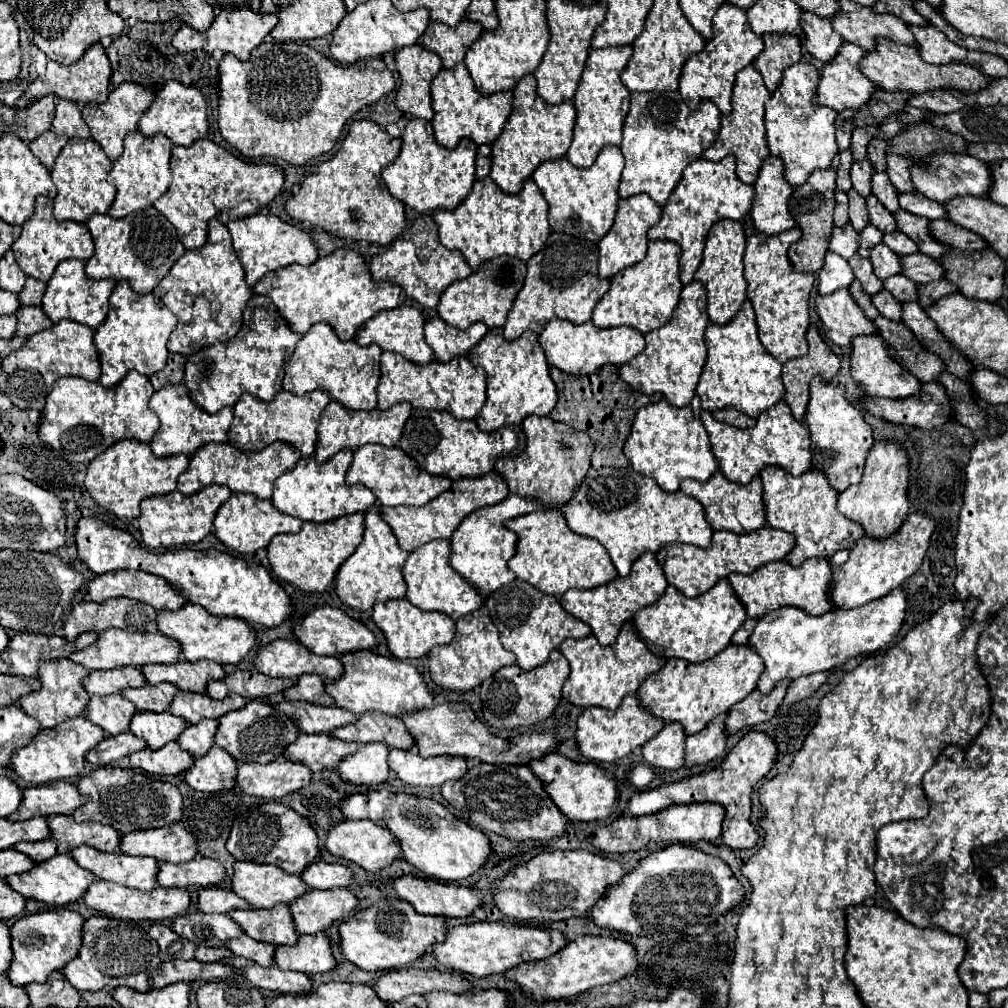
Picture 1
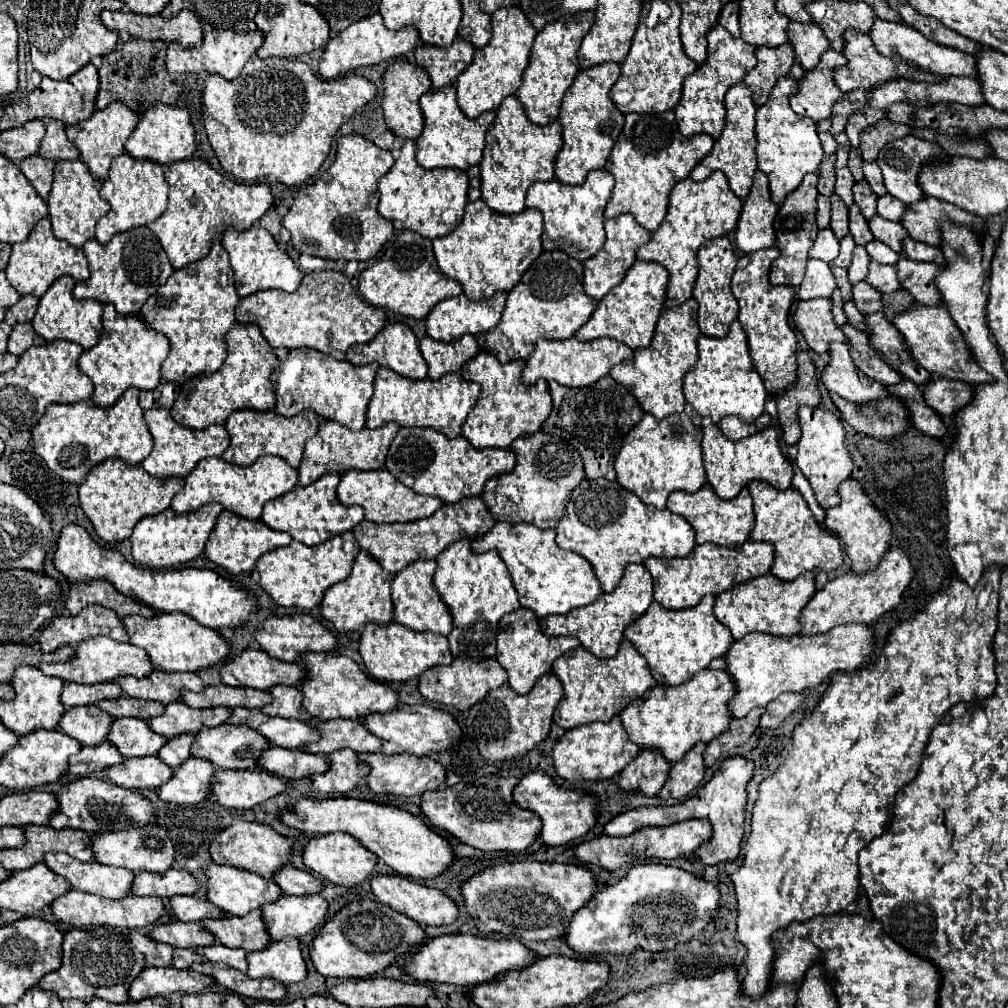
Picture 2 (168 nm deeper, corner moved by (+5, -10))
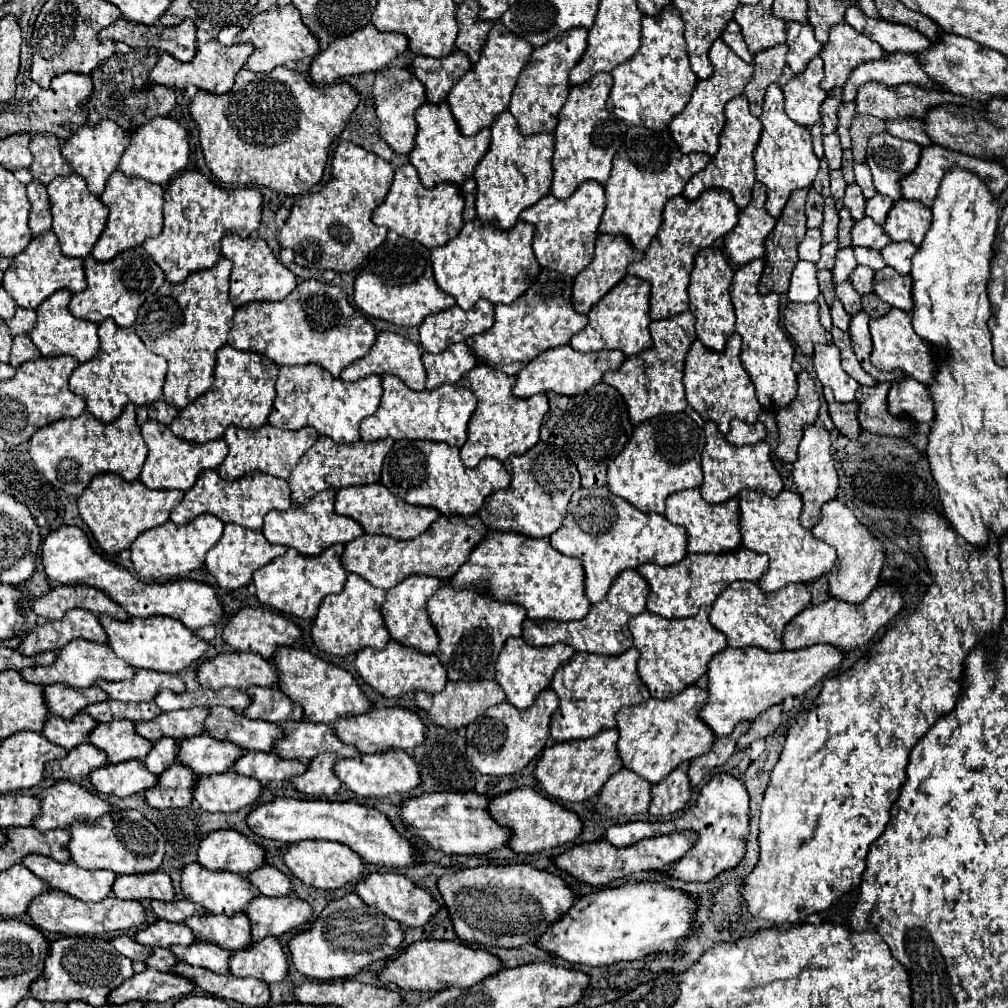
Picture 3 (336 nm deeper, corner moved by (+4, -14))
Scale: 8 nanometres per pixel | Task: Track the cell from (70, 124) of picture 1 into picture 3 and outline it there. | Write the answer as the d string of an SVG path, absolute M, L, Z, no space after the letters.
M33 134L29 148L35 156L29 172L39 182L49 184L53 178L73 172L71 166L67 166L65 156L61 154L61 142L53 134Z

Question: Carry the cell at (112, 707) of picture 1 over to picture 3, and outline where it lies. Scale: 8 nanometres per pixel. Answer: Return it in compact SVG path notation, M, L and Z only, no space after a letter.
M75 714L73 718L51 716L43 728L43 736L65 750L71 750L73 746L89 742L89 734L95 726L97 722L89 714Z

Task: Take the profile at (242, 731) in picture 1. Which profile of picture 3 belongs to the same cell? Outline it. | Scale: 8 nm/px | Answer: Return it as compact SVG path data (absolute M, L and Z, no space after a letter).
M201 734L195 738L183 738L179 742L177 762L193 768L199 776L209 776L229 772L243 754L245 750L229 740L217 740L209 734Z

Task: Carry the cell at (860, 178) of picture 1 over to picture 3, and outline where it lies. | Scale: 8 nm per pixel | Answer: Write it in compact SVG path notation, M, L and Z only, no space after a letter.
M835 170L831 172L831 196L835 198L835 206L837 210L843 208L843 194L845 194L845 180L843 180L843 172L841 170Z

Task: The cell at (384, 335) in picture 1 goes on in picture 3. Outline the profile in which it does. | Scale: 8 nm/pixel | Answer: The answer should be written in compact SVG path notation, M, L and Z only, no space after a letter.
M379 332L373 348L359 360L351 362L349 366L343 368L341 372L341 378L343 380L357 380L357 378L365 378L369 374L393 374L393 376L399 376L411 390L425 390L425 366L421 362L421 352L419 348L407 340L405 336L401 334L395 334L395 332Z

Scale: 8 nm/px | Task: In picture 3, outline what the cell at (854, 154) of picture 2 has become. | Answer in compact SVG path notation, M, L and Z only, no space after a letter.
M851 148L843 150L843 166L841 166L843 174L845 174L845 182L851 184L855 182L855 176L853 176L853 154L851 154Z

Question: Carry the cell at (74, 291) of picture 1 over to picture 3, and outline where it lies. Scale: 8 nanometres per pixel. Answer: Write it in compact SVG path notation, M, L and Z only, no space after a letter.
M57 290L51 298L47 298L39 308L37 308L37 324L29 332L33 344L39 348L39 352L47 358L51 356L61 356L61 354L71 354L79 362L87 362L95 358L99 350L99 336L97 336L97 324L91 320L75 318L69 312L69 300L71 292L69 290Z

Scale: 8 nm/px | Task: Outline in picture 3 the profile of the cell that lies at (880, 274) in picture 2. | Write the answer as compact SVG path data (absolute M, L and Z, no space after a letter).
M857 266L849 280L859 294L871 294L873 292L873 278L875 278L875 270L871 270L869 266Z

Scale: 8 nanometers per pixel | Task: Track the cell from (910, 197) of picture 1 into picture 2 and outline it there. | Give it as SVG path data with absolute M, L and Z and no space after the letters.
M884 194L884 196L880 196L880 198L878 198L876 212L878 212L878 216L882 216L882 218L886 218L886 220L898 222L898 220L902 218L904 210L906 210L906 204L904 204L904 202L900 202L898 198L890 196L890 194Z

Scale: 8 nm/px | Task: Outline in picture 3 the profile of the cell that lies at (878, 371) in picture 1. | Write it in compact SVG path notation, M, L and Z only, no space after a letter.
M819 344L815 346L813 354L815 364L815 376L823 386L829 386L835 394L837 402L855 402L855 394L861 388L857 380L853 380L843 368L841 368L841 356L839 348L835 344Z

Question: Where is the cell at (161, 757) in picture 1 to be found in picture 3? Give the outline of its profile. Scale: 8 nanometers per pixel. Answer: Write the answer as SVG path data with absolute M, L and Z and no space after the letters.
M139 760L107 764L89 774L91 784L103 794L115 796L131 796L151 790L159 778L147 770L147 766Z

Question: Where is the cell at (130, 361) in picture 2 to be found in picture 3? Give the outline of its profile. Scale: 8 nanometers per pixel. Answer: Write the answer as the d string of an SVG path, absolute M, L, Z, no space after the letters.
M111 318L99 324L99 338L101 348L97 356L79 364L69 378L69 388L85 398L87 410L95 418L101 422L113 422L119 418L127 402L141 406L163 398L163 382L167 372L167 360L163 356L149 352L133 328L119 328Z

